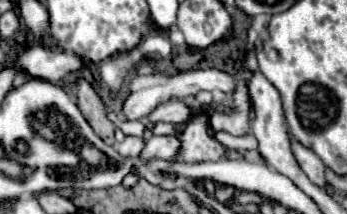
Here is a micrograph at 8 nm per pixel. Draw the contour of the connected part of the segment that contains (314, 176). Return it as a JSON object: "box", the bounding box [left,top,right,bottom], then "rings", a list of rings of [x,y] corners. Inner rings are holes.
{"box":[291,138,325,188],"rings":[[[291,138],[291,150],[293,150],[293,156],[299,162],[301,170],[309,176],[309,180],[323,188],[325,186],[325,164],[319,160],[319,156],[315,156],[315,152],[311,152],[303,144],[299,144],[295,138]]]}

